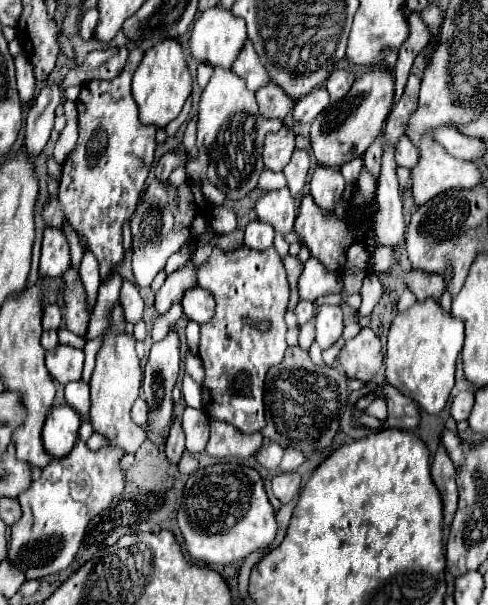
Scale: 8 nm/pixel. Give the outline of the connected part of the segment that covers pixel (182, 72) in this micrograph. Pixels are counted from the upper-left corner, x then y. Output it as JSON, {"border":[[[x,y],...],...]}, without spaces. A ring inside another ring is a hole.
{"border":[[[165,39],[159,45],[147,49],[143,61],[133,73],[133,97],[139,105],[141,123],[167,127],[167,123],[181,113],[189,95],[191,95],[191,73],[187,69],[181,45],[175,39]]]}

